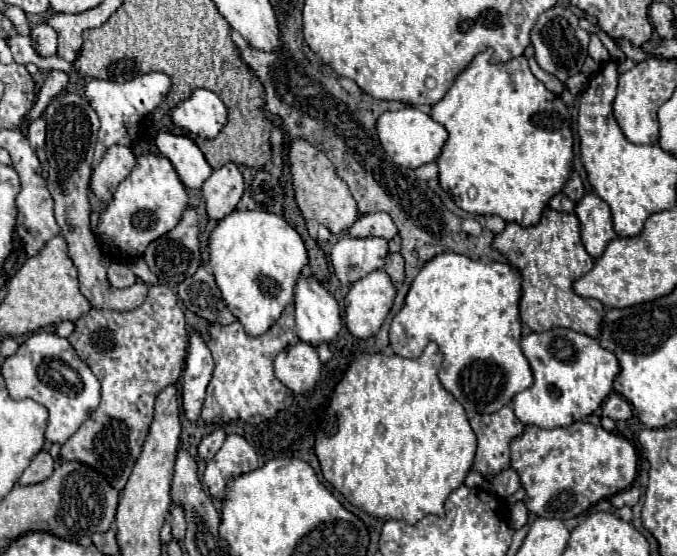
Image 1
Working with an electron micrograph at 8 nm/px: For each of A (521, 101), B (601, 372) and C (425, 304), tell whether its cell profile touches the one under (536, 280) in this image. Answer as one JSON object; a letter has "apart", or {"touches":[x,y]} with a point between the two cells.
{"A":{"touches":[530,225]},"B":{"touches":[568,328]},"C":{"touches":[521,288]}}

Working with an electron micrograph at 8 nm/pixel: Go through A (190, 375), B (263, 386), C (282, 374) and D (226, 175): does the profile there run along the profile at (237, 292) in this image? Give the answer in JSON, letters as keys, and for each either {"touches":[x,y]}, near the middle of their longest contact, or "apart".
{"A":"apart","B":{"touches":[268,329]},"C":"apart","D":{"touches":[228,214]}}

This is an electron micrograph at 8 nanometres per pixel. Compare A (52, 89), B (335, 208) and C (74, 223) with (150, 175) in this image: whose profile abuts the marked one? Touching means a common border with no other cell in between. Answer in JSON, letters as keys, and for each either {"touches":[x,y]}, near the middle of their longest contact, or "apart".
{"A":"apart","B":"apart","C":{"touches":[101,245]}}

